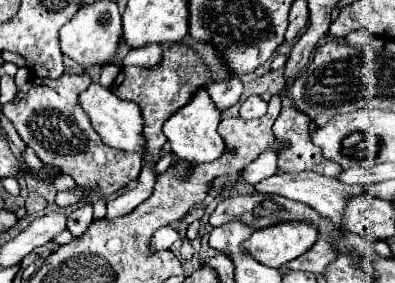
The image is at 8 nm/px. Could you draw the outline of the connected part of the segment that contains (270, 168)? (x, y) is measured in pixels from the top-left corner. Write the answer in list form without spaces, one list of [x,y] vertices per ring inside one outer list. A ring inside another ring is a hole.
[[[263,153],[241,171],[241,177],[247,183],[255,185],[255,183],[259,183],[259,181],[263,181],[275,173],[277,173],[277,155],[275,153]]]

